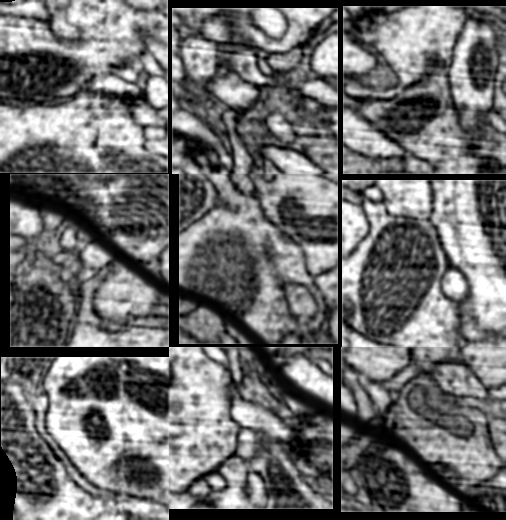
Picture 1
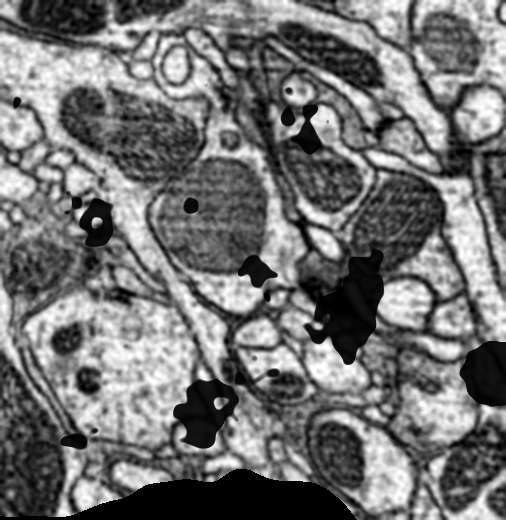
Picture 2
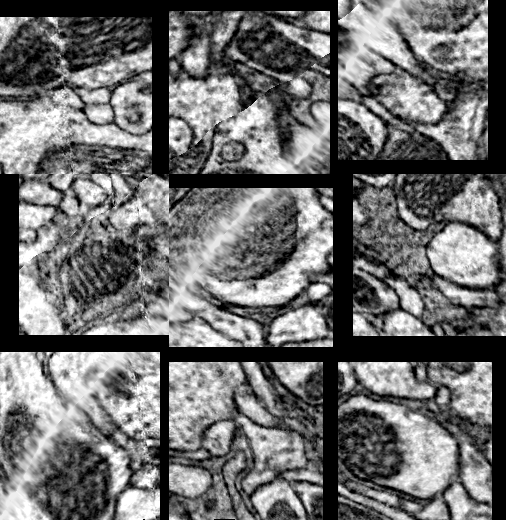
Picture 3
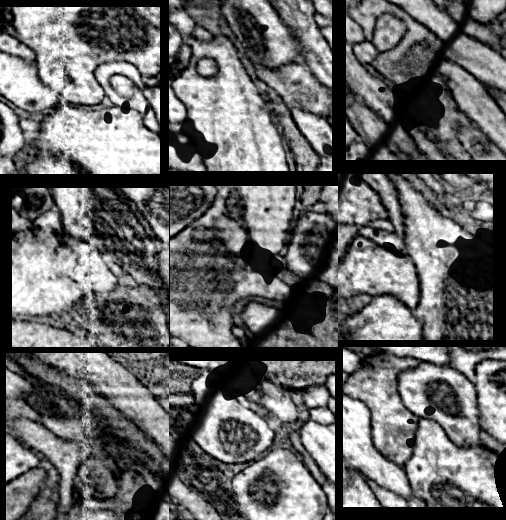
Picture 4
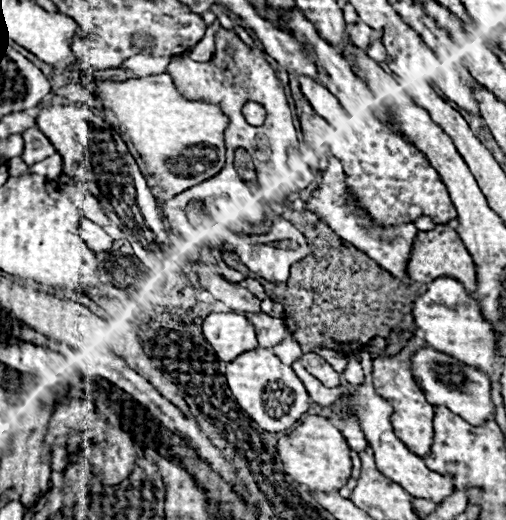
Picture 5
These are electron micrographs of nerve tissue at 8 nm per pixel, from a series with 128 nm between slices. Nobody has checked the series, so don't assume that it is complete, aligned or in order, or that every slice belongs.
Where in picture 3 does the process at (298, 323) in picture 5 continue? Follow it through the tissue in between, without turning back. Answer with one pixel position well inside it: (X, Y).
(387, 238)

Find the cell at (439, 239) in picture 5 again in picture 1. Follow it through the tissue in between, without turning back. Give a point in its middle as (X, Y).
(394, 279)

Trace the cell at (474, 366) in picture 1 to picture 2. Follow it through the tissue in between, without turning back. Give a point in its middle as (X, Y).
(464, 230)

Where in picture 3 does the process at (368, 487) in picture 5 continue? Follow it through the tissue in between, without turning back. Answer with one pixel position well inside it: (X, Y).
(477, 475)

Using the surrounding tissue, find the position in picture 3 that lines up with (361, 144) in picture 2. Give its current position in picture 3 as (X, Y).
(359, 101)

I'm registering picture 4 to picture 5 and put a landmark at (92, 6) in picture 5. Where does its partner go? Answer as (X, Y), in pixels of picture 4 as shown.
(62, 42)

